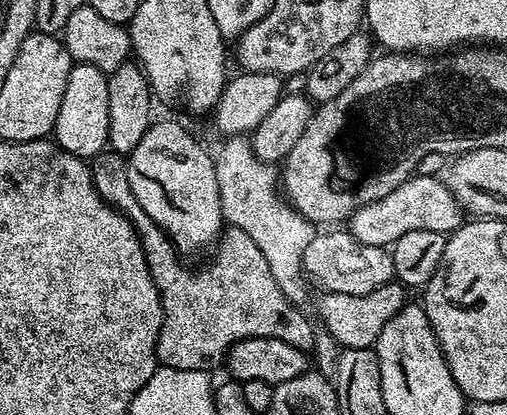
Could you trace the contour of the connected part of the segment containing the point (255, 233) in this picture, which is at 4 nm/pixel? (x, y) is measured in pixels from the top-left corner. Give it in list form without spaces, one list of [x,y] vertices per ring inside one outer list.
[[[229,136],[224,139],[221,151],[215,154],[215,176],[219,180],[219,200],[224,221],[230,226],[243,228],[263,256],[267,256],[267,268],[275,276],[275,284],[287,296],[292,306],[305,308],[309,302],[309,290],[305,287],[303,259],[307,244],[315,237],[314,223],[308,222],[298,210],[294,210],[279,193],[279,174],[270,163],[259,160],[253,151],[253,143],[245,136]]]

